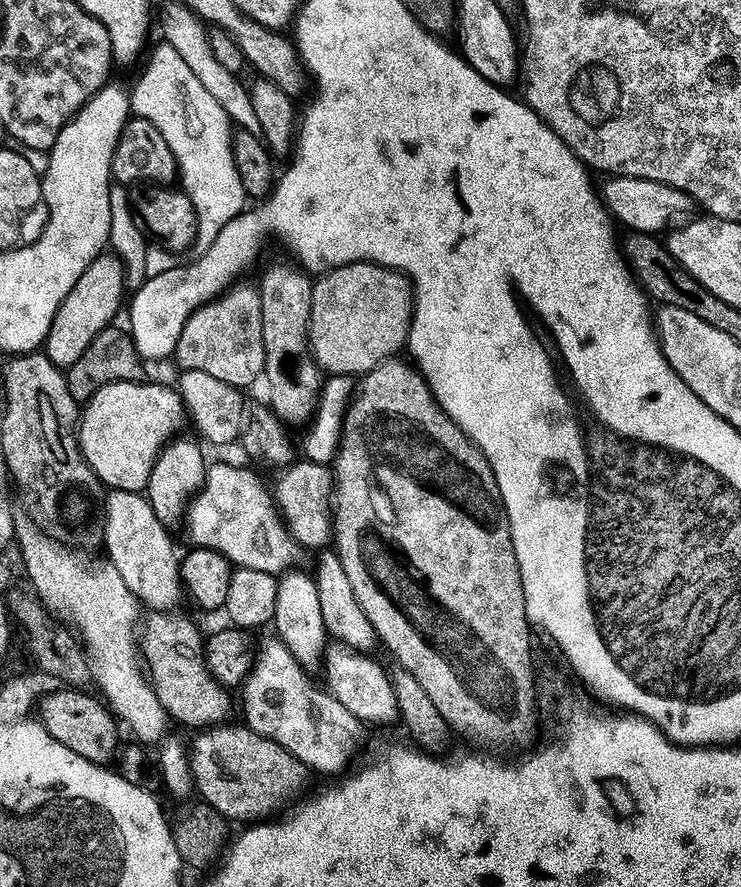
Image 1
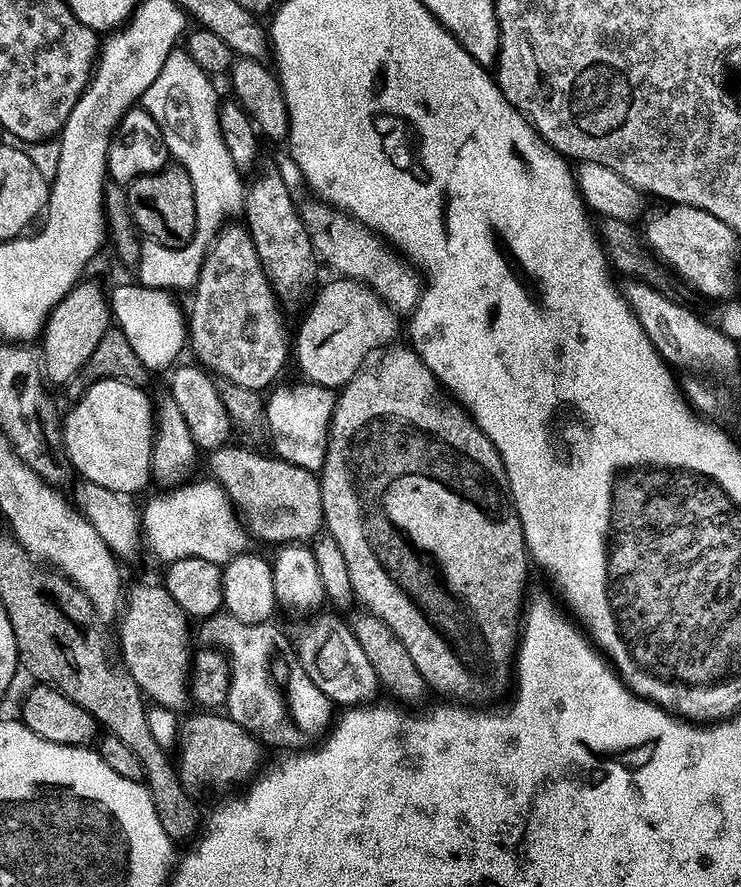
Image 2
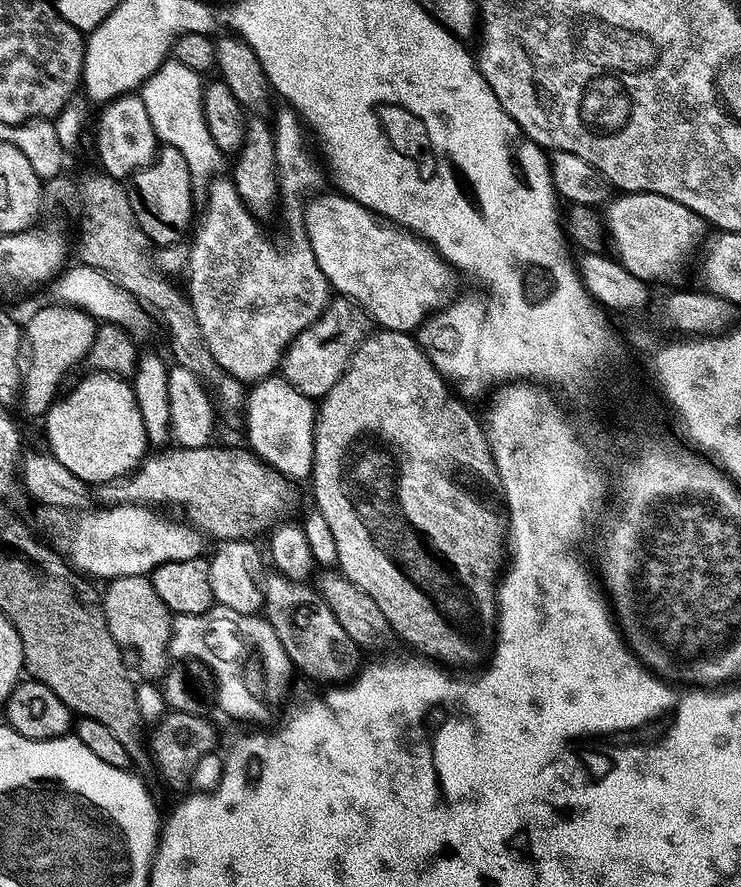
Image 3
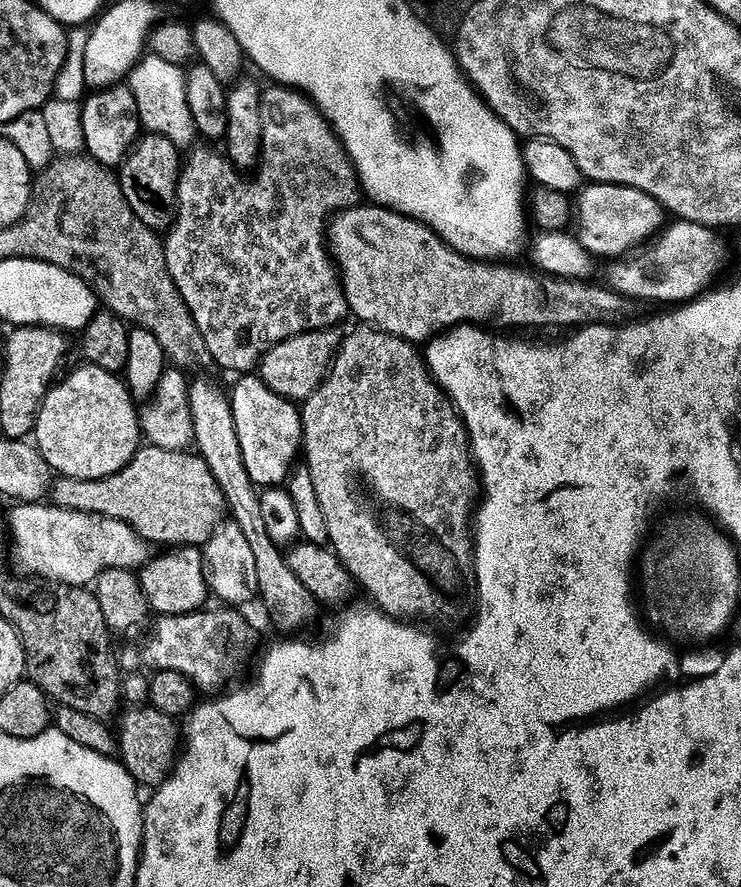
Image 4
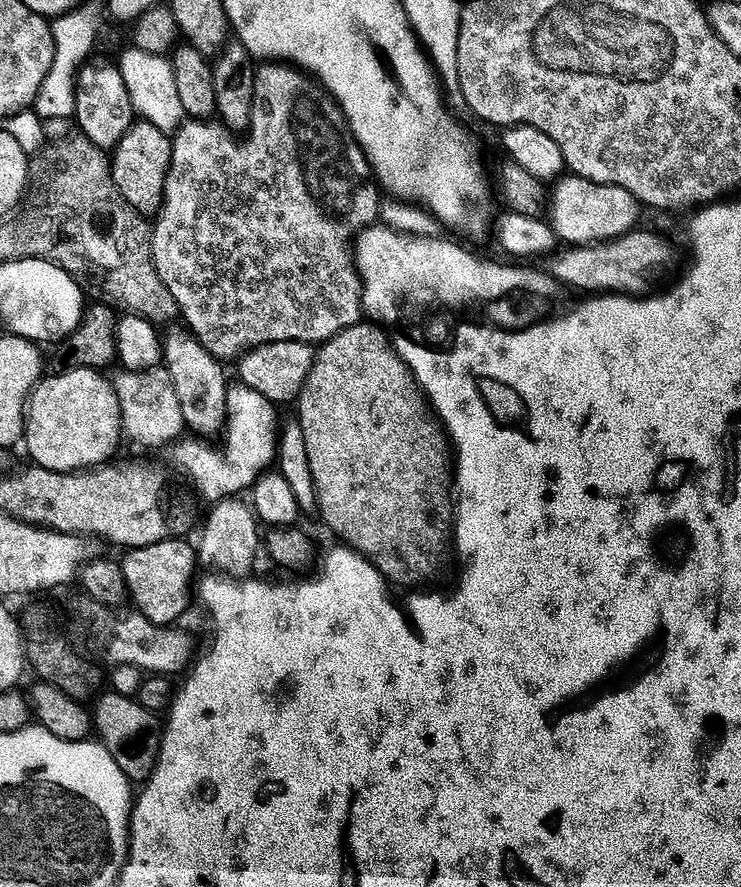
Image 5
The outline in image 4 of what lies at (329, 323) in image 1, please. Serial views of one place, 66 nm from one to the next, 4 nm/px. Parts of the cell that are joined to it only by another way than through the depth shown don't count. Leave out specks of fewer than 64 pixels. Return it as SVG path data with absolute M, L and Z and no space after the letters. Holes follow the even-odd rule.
M339 327L316 328L312 332L303 332L297 336L286 338L278 342L269 352L260 357L258 375L262 383L270 386L274 394L286 396L293 402L303 402L308 395L314 391L325 373L328 372L328 365L336 354L342 339L342 332Z

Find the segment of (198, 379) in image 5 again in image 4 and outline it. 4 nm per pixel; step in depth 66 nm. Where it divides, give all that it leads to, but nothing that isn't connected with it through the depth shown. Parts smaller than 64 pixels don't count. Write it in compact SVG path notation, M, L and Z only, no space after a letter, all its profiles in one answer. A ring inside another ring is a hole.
M192 380L188 384L189 414L193 420L194 448L212 471L218 487L227 504L227 515L246 534L246 542L254 553L254 574L256 575L256 591L258 600L264 603L268 616L276 628L304 628L316 616L318 601L302 582L297 574L290 570L285 560L281 545L276 544L266 534L266 525L262 519L260 492L252 483L250 474L242 462L238 434L234 430L234 418L229 397L220 390L212 380Z

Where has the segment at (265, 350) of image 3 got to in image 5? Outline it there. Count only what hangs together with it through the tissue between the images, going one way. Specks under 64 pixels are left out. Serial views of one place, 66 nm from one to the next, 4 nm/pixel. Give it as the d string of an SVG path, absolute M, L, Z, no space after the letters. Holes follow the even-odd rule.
M264 62L261 63L261 68L258 67L252 74L252 107L248 114L248 127L243 133L241 140L235 140L233 129L225 128L223 124L217 122L215 119L185 119L171 133L170 139L172 142L172 149L170 150L170 164L166 170L166 180L164 182L164 200L160 204L159 210L156 211L154 223L151 225L150 231L152 234L152 257L154 258L154 266L158 270L158 278L162 278L162 282L166 286L166 290L170 290L170 294L176 303L177 313L184 316L183 323L186 325L187 331L195 336L196 341L203 346L211 356L217 358L225 358L224 356L232 356L231 358L239 358L251 348L257 348L263 344L270 342L278 342L279 340L301 340L304 344L313 346L319 345L321 342L330 339L334 334L338 334L342 330L346 330L350 326L361 323L362 309L361 309L361 282L360 276L356 271L356 264L353 260L353 239L359 229L365 228L368 225L377 223L378 217L381 215L382 197L381 189L378 187L373 174L372 167L368 165L368 160L364 157L363 150L358 146L358 142L352 137L352 131L348 128L348 123L344 121L344 117L338 114L338 105L323 87L309 73L293 66L288 62ZM336 140L340 143L340 148L344 151L344 164L336 164Z

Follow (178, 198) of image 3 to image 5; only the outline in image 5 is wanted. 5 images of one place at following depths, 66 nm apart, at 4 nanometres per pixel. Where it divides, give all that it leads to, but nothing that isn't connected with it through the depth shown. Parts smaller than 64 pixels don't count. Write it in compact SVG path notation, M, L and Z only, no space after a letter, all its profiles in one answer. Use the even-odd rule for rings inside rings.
M139 118L131 121L128 129L111 149L110 167L114 186L118 186L122 198L126 198L126 202L130 202L130 206L134 206L134 210L138 210L145 218L155 217L164 200L164 182L170 164L171 149L169 133L163 132L149 120Z

